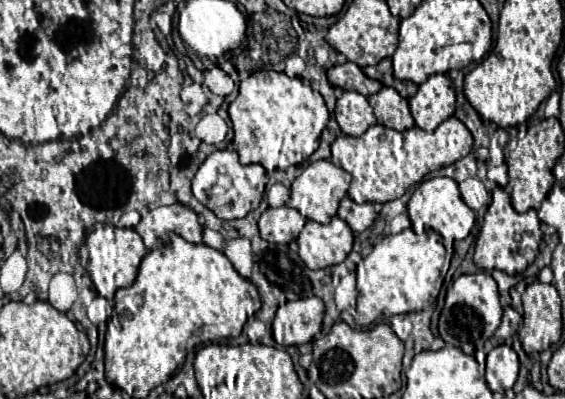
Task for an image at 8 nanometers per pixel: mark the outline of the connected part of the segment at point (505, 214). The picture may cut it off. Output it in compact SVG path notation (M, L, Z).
M496 187L492 191L492 203L484 215L484 225L476 239L474 263L484 271L500 269L508 275L518 275L534 263L538 255L540 239L542 239L542 231L540 231L540 221L536 211L530 209L526 213L516 213L510 203L510 195L502 187Z

